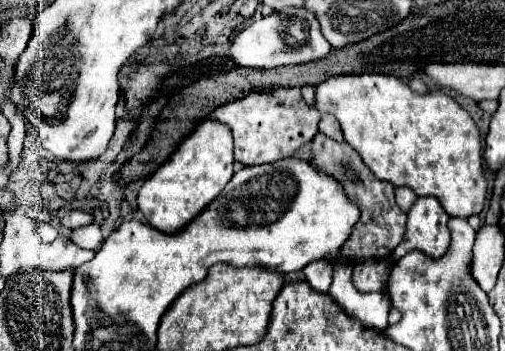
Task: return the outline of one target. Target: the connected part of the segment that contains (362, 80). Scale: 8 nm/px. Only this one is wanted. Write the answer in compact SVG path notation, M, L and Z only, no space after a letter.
M345 74L315 86L313 108L337 118L345 142L361 154L377 178L409 186L417 196L435 196L449 216L469 218L483 210L487 182L479 156L479 130L449 94L435 90L421 96L401 78L385 74Z

